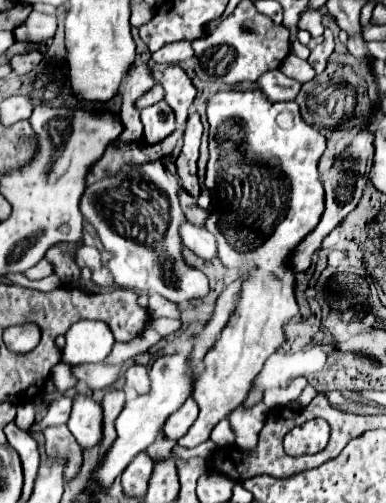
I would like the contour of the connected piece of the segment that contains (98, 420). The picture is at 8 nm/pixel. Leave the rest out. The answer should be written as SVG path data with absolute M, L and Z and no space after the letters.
M86 394L76 396L68 428L82 448L90 450L98 446L102 442L102 406Z

